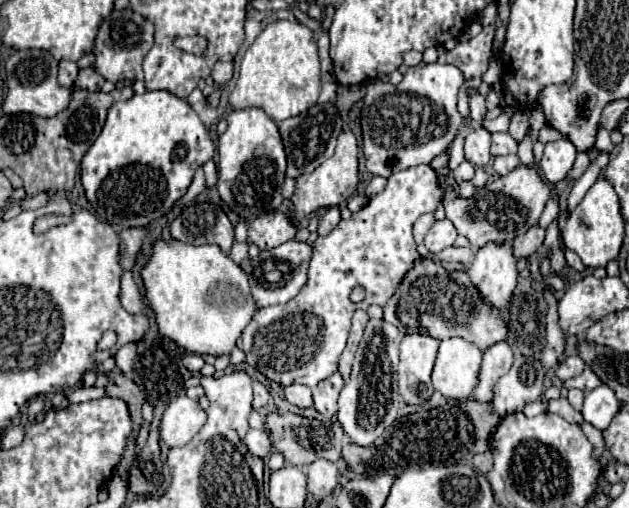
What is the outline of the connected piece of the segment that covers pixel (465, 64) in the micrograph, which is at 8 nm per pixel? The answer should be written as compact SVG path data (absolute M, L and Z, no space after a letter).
M487 26L475 38L471 38L467 42L459 42L453 50L443 52L439 56L439 62L457 66L467 80L479 78L487 70L487 64L491 58L493 36L495 36L493 26Z

